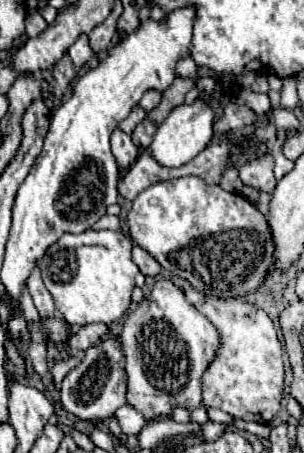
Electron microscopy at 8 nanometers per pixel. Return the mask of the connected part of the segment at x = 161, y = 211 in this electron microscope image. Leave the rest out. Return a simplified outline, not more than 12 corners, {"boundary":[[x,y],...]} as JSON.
{"boundary":[[200,177],[144,189],[130,237],[214,297],[274,269],[266,217]]}

